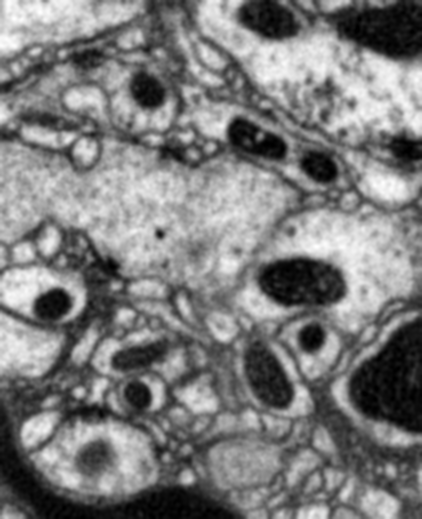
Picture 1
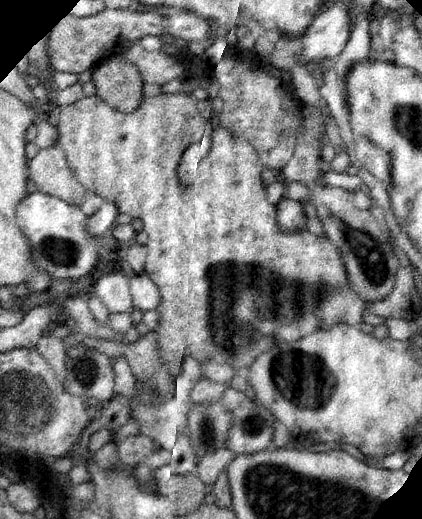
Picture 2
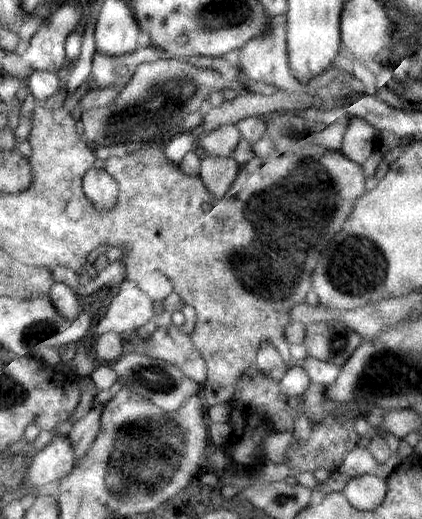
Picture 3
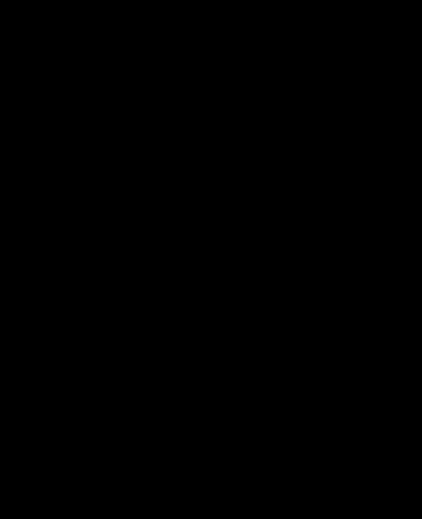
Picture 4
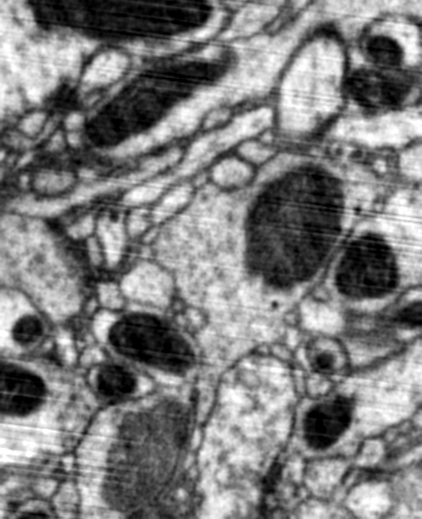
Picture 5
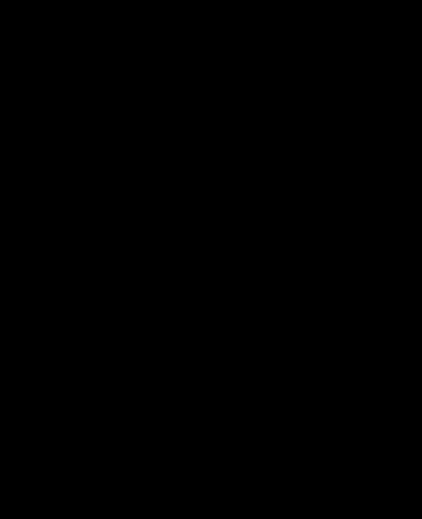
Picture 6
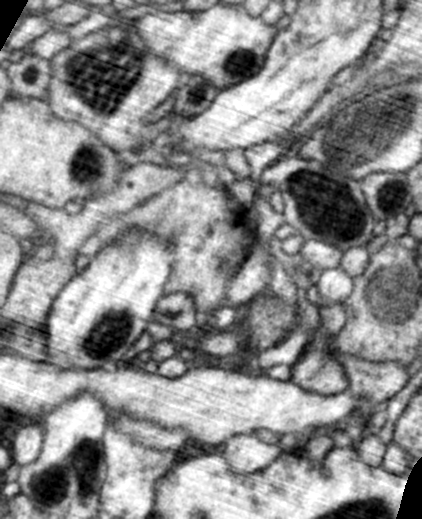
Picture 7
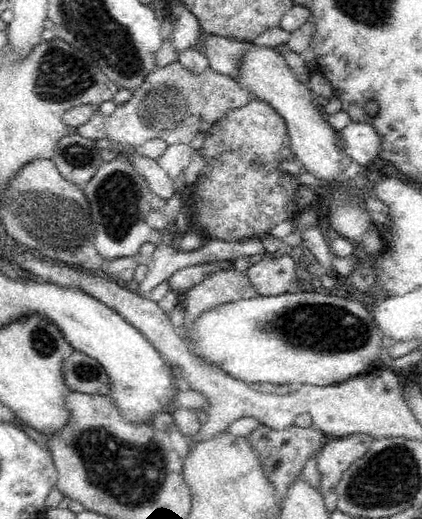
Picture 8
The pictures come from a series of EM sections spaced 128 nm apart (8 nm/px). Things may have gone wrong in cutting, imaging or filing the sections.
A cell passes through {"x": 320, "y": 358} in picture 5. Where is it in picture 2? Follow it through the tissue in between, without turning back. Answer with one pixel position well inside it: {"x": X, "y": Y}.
{"x": 253, "y": 427}

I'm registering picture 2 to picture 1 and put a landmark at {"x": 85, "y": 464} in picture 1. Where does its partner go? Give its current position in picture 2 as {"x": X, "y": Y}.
{"x": 6, "y": 397}

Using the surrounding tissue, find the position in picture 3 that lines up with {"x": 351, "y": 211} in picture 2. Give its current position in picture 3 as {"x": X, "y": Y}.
{"x": 258, "y": 121}

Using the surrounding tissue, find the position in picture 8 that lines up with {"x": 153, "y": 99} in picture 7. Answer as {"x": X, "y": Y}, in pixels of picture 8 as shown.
{"x": 121, "y": 409}

